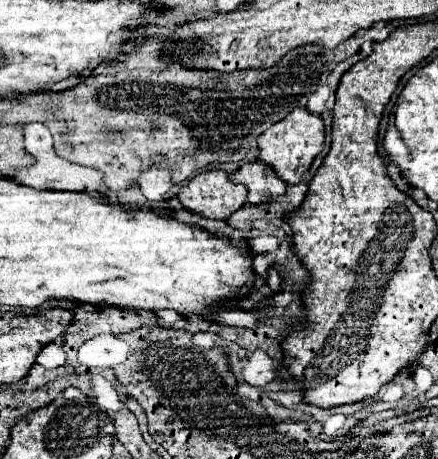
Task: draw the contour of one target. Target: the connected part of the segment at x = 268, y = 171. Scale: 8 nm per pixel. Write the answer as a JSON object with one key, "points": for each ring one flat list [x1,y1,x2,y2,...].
{"points":[[259,160,245,162,237,172,231,174,231,180,249,190,249,204,271,202,287,190,287,184,273,172,273,168,267,168,267,164]]}

